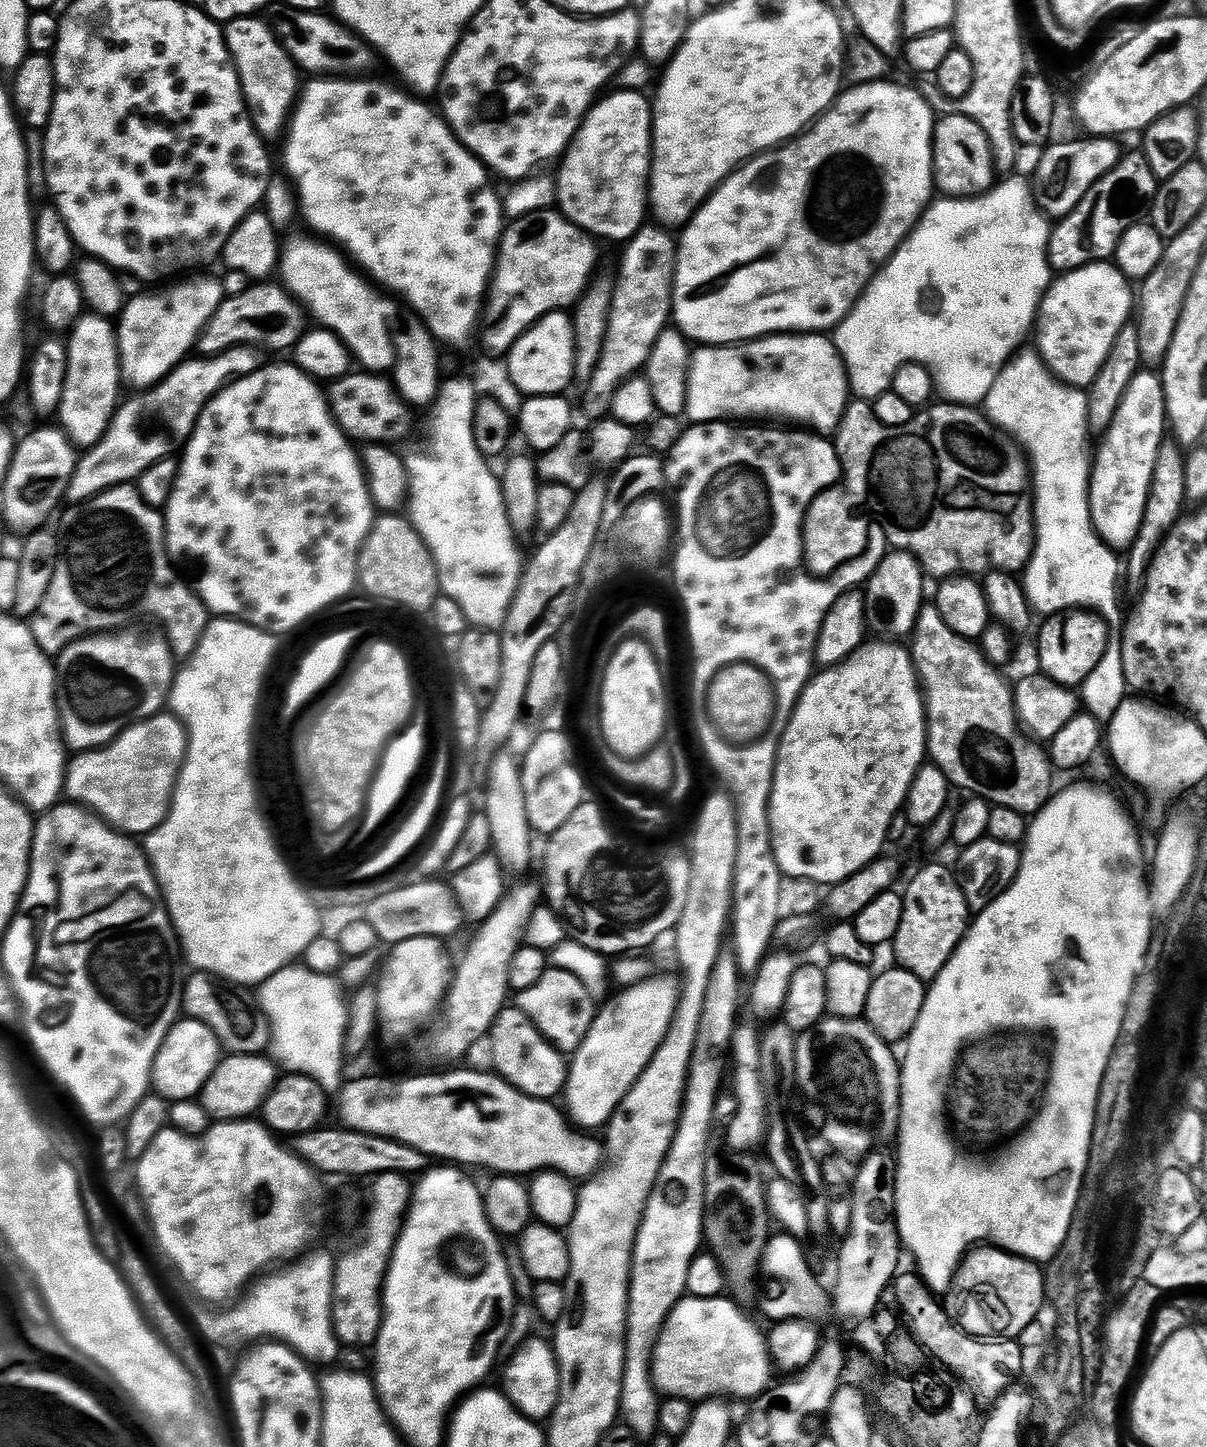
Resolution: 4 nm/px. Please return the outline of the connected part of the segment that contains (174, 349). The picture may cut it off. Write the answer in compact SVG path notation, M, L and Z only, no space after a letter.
M196 274L179 282L169 283L161 292L148 292L145 296L136 296L127 301L118 316L118 343L120 345L120 371L123 379L133 384L133 389L147 390L153 384L160 383L177 364L197 347L198 337L210 322L224 299L224 285L219 279L208 274Z

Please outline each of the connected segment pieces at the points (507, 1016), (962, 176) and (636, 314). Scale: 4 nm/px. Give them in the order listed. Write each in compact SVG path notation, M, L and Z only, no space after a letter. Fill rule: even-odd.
M506 1006L496 1015L490 1029L490 1041L492 1040L492 1060L496 1063L495 1071L498 1075L512 1084L520 1092L535 1099L555 1101L564 1091L568 1083L569 1065L559 1048L554 1047L545 1036L526 1018L526 1014L515 1006Z
M953 114L935 121L932 130L932 175L937 189L948 198L982 196L993 187L992 148L984 131L968 116Z
M645 226L623 245L624 257L620 260L620 277L616 280L616 293L610 299L608 310L608 329L601 350L600 360L593 370L590 387L592 396L596 400L607 401L612 393L620 386L621 382L635 377L636 372L648 363L648 356L652 353L656 339L669 327L672 314L672 279L676 273L676 249L678 247L674 236L664 226Z

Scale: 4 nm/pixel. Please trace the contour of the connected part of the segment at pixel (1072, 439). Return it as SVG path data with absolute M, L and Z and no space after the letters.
M1024 350L1013 356L997 374L982 408L993 425L1006 427L1005 434L1012 435L1024 447L1022 452L1030 465L1034 547L1022 572L1022 589L1031 611L1041 612L1041 617L1047 618L1069 610L1091 610L1106 625L1114 626L1120 620L1120 612L1116 609L1116 579L1119 576L1121 579L1122 564L1116 561L1117 553L1101 540L1092 524L1092 507L1088 501L1093 466L1090 452L1088 456L1089 399L1087 391L1061 384L1052 376L1035 351Z

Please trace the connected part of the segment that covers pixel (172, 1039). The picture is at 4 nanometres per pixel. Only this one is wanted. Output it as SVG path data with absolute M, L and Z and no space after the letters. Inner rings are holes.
M181 1018L177 1020L156 1055L152 1067L151 1087L156 1088L168 1102L191 1100L204 1091L204 1084L214 1074L222 1059L220 1040L200 1020Z

